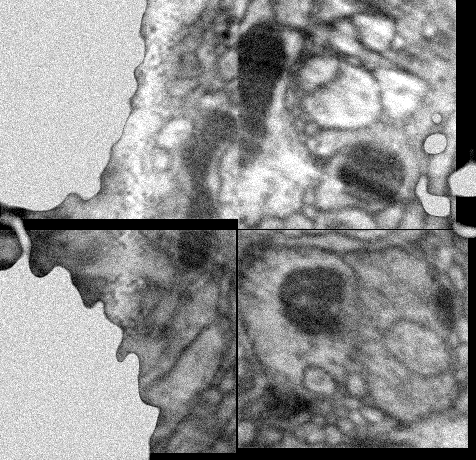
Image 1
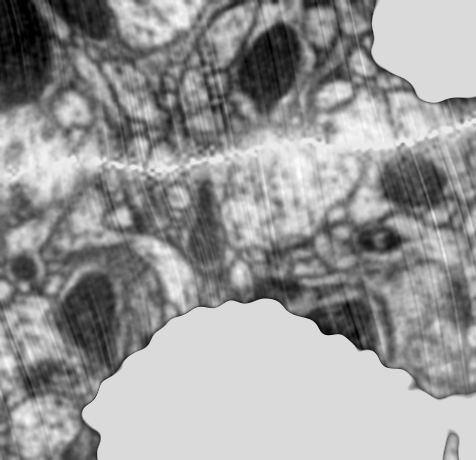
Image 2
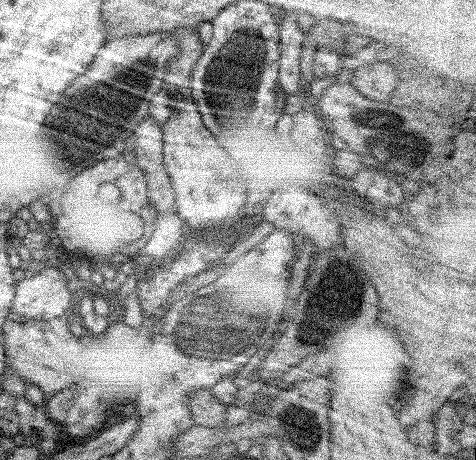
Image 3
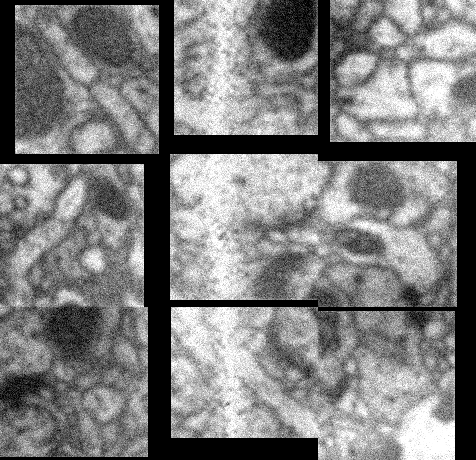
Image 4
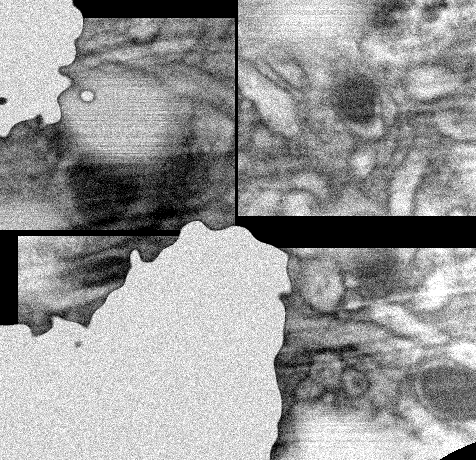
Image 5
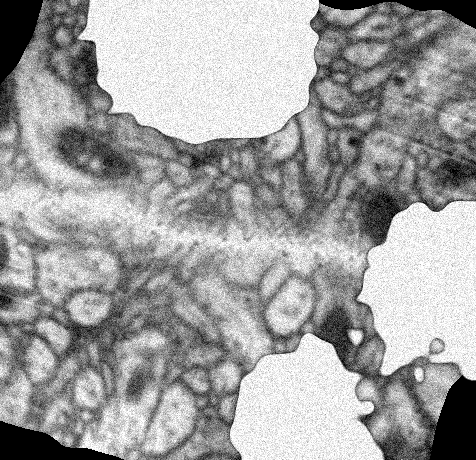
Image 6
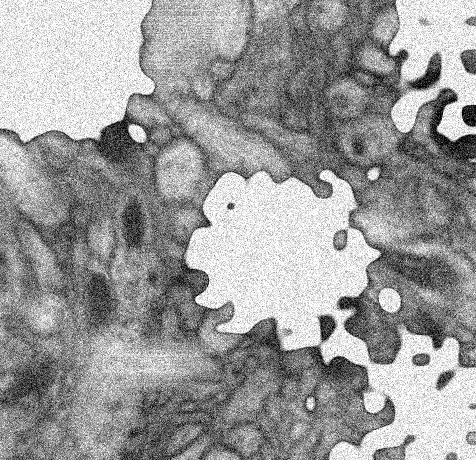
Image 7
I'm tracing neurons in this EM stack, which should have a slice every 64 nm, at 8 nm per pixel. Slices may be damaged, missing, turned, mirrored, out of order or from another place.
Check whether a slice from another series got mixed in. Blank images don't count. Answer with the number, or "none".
3

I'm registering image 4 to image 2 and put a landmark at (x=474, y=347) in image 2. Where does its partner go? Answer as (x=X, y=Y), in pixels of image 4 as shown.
(x=434, y=338)

